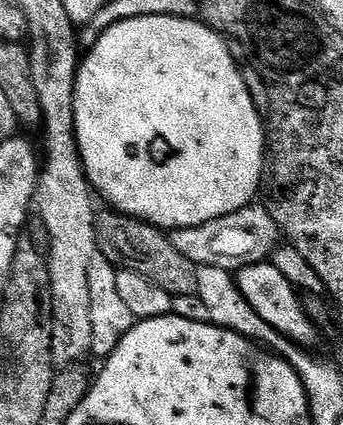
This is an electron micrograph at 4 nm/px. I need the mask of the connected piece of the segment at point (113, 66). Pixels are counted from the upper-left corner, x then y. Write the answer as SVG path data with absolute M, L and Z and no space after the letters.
M140 16L136 20L124 20L112 24L112 28L101 31L97 35L98 38L94 42L94 47L90 51L85 51L84 57L81 59L78 68L78 83L76 84L76 136L78 137L78 151L82 154L82 167L86 169L86 177L90 180L90 185L99 195L102 194L111 202L113 209L117 213L127 215L132 218L139 218L141 222L158 227L163 232L173 232L180 228L192 228L200 224L208 224L208 220L216 220L228 216L232 212L236 212L240 208L251 205L255 201L254 198L258 194L258 185L263 185L264 182L264 163L268 158L268 134L262 131L262 118L263 115L254 106L254 101L250 95L250 88L247 79L242 79L242 74L238 71L238 66L234 63L234 58L230 55L230 50L226 47L227 39L218 31L210 29L205 21L195 20L194 18L186 18L183 20L172 20L168 16Z

